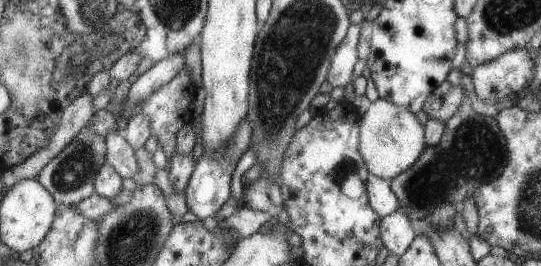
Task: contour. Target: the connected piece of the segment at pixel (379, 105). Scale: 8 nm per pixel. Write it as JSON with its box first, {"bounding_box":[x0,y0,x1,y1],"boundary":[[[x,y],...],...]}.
{"bounding_box":[358,99,424,180],"boundary":[[[384,99],[372,101],[358,122],[359,151],[369,174],[384,180],[392,180],[405,171],[421,155],[424,142],[424,127],[415,119],[414,112],[392,104]]]}

